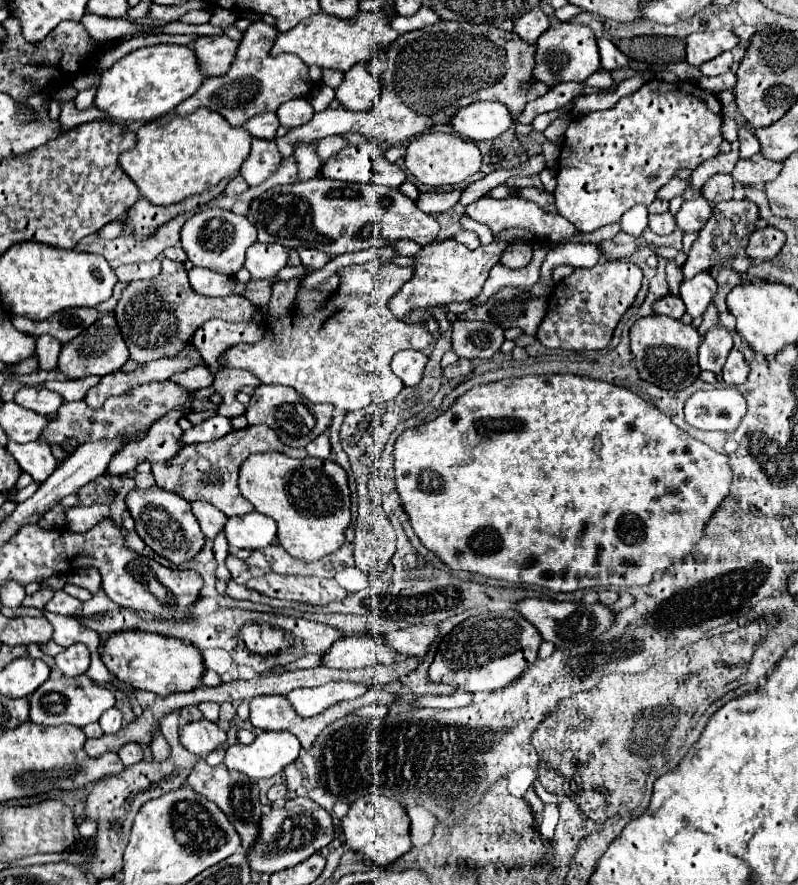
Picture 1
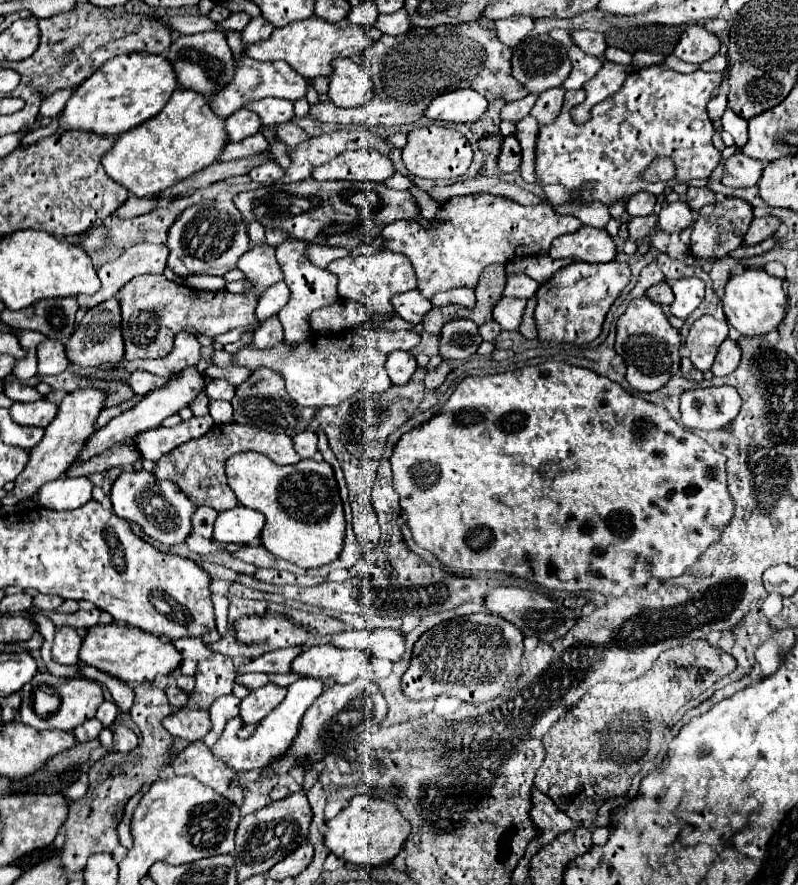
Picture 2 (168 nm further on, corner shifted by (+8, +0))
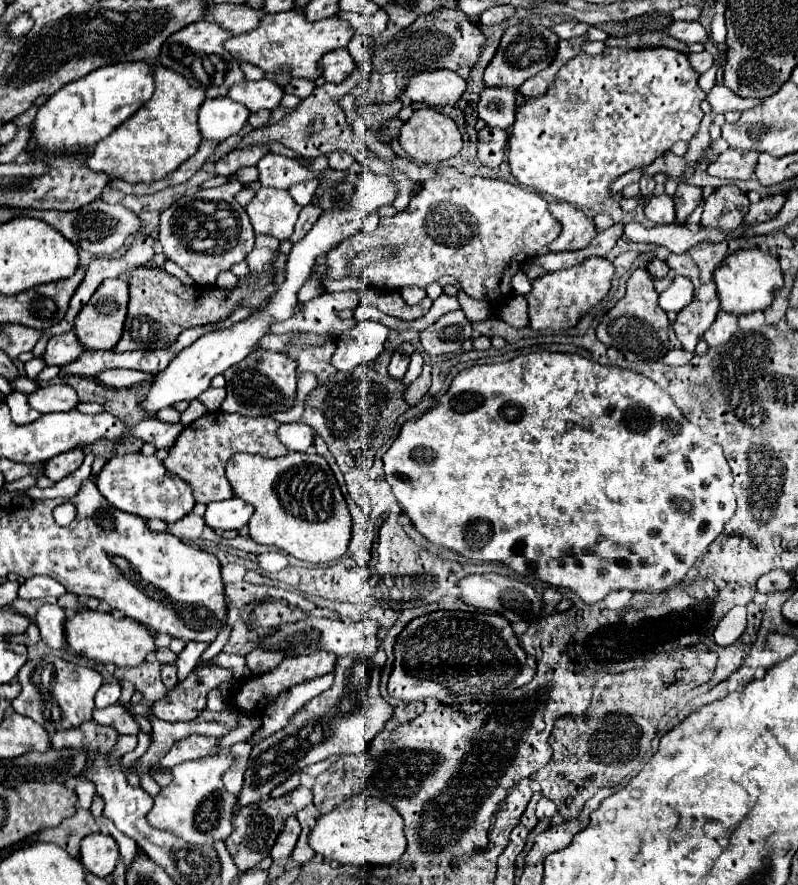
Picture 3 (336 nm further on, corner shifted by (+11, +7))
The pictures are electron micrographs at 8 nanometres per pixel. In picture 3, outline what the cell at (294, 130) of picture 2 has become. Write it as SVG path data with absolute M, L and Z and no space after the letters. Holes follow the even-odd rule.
M259 110L259 112L255 112L255 114L249 116L249 124L253 128L263 128L269 122L269 118L271 118L271 112L269 110Z

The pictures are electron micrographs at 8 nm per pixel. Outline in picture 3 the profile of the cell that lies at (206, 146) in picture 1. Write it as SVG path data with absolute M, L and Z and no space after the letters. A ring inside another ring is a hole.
M155 66L155 94L143 104L125 124L121 124L111 136L103 138L93 156L87 160L87 166L95 172L105 172L111 178L137 182L155 182L175 172L183 162L187 162L201 144L201 132L197 126L197 114L205 102L205 90L193 88L179 72Z

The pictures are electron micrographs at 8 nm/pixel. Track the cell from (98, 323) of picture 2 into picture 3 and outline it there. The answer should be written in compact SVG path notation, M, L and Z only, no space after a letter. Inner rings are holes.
M125 278L105 280L75 318L77 340L87 350L113 350L115 344L121 340L121 334L123 334L123 322L125 322L125 314L127 314L127 300L129 300L129 288L127 288Z

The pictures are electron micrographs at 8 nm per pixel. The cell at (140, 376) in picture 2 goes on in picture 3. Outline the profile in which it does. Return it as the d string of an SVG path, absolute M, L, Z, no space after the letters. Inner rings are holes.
M115 368L115 370L105 370L97 376L99 382L107 384L109 388L129 388L129 386L135 386L135 384L141 384L145 380L149 380L151 376L149 374L143 374L143 372L137 372L137 370L121 370L121 368Z

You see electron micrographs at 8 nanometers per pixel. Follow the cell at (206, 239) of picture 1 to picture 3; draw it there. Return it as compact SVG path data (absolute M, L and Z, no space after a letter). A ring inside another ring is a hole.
M229 182L219 188L197 190L161 212L161 230L157 240L163 246L165 258L179 264L199 286L215 284L219 272L245 260L253 250L255 234L249 216L245 208L235 202L235 194L241 188L241 182Z

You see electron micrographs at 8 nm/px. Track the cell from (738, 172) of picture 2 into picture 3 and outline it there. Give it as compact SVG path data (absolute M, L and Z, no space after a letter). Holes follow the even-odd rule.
M727 148L715 162L709 164L707 172L717 178L737 178L737 180L749 180L755 174L755 164L757 164L759 152L749 150L737 150L737 148Z

